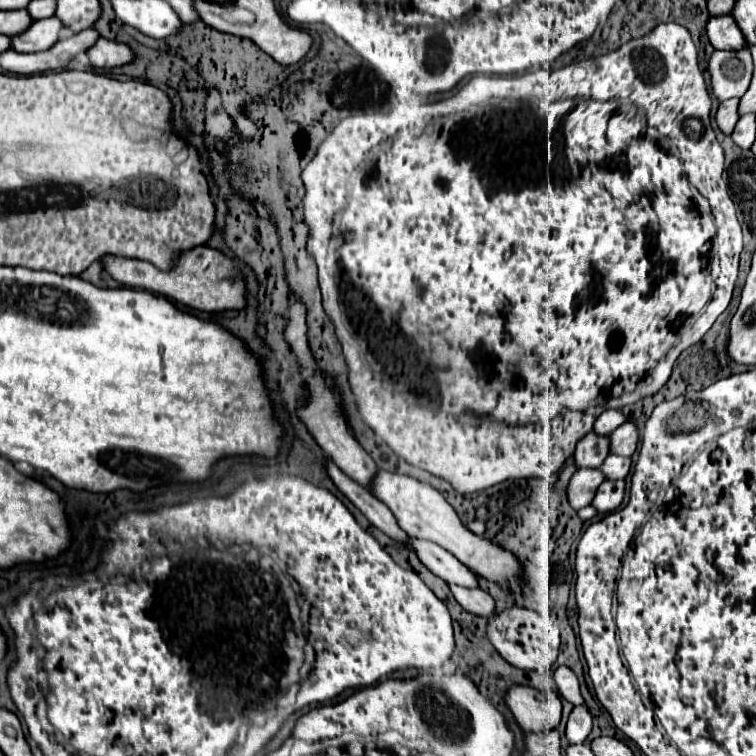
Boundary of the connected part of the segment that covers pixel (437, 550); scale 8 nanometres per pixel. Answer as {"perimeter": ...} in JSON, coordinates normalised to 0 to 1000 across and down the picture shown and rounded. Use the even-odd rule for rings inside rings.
{"perimeter":[[[542,714],[545,728],[550,730],[550,735],[558,741],[558,746],[574,757],[577,762],[582,762],[585,767],[590,767],[593,772],[606,772],[614,778],[630,778],[632,775],[632,765],[630,759],[614,749],[603,735],[598,735],[593,728],[582,725],[579,720],[563,717],[563,714]]]}

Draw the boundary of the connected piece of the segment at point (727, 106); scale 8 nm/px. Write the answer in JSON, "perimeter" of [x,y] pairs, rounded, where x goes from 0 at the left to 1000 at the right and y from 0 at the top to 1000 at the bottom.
{"perimeter":[[[974,130],[960,132],[960,135],[952,138],[952,143],[950,143],[950,148],[947,148],[950,169],[952,169],[958,177],[963,177],[963,180],[971,175],[971,167],[974,167],[974,161],[976,161],[976,156],[979,156],[979,151],[976,151],[976,135],[979,135],[979,132],[974,132]]]}

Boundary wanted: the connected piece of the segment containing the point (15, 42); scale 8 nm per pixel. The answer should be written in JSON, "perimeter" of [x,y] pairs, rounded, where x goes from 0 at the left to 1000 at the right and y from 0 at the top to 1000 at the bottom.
{"perimeter":[[[74,21],[48,26],[32,45],[16,48],[16,66],[21,66],[21,69],[58,69],[79,53],[82,37],[85,37],[85,32]]]}

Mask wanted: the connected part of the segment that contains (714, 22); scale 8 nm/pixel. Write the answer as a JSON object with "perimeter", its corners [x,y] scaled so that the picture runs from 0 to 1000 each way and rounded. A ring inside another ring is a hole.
{"perimeter":[[[942,21],[937,29],[937,50],[947,66],[981,66],[989,63],[989,56],[976,37],[974,26],[963,21]]]}

